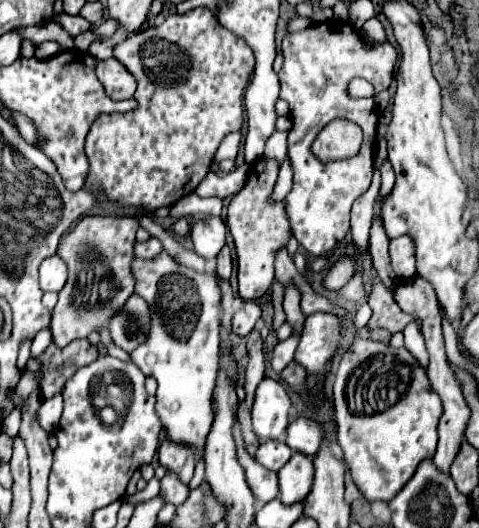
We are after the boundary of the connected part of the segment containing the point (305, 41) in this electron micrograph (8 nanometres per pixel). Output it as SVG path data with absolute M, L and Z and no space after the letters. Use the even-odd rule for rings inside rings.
M332 19L326 23L314 23L298 33L288 33L282 39L282 53L284 65L278 73L280 99L290 107L292 129L288 131L288 159L294 171L292 191L282 203L298 243L312 255L324 255L350 231L350 207L372 181L372 145L376 139L378 113L372 97L350 97L348 83L354 77L362 77L372 83L374 93L388 89L394 79L398 51L390 43L368 45L352 25ZM332 119L358 123L364 129L364 141L353 157L322 163L314 157L310 145L320 129Z

